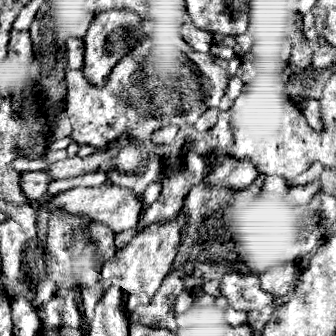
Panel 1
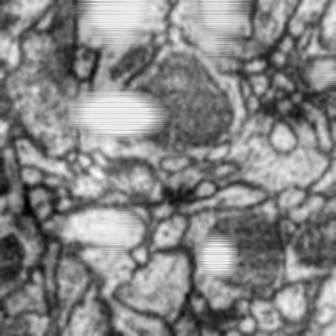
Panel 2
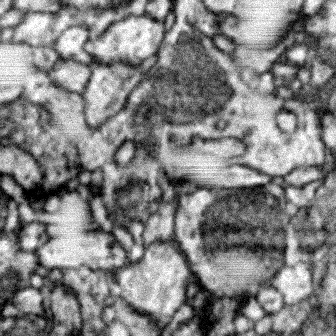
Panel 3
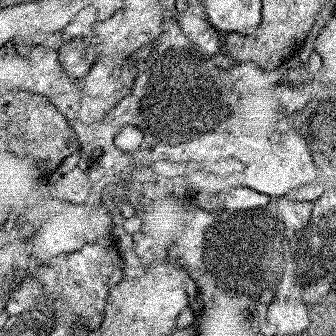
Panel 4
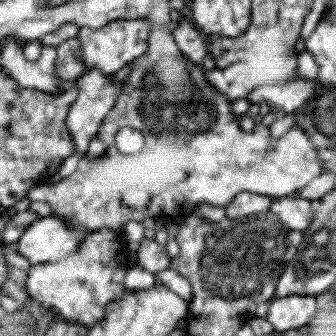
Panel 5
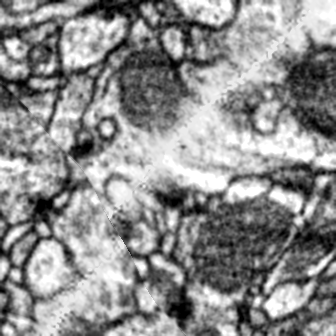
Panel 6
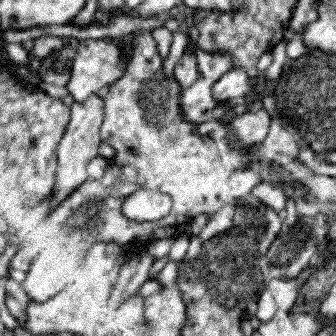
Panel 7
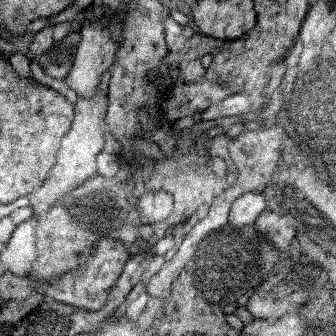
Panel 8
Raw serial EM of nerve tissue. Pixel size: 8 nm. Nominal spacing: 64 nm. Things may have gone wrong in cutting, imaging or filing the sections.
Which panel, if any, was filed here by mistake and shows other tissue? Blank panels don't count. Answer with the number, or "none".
none

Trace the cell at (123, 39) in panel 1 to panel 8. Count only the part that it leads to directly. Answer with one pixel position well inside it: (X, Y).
(76, 163)

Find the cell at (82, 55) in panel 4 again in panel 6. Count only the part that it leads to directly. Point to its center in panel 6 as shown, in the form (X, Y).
(43, 59)

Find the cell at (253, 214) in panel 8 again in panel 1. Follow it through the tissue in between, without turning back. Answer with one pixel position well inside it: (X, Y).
(237, 176)

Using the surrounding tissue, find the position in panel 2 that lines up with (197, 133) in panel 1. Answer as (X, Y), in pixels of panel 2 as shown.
(206, 163)

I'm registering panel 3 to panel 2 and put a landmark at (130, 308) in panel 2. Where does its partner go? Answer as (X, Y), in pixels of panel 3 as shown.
(127, 299)

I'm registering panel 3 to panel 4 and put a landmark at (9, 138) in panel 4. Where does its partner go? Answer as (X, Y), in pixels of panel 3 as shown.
(10, 159)

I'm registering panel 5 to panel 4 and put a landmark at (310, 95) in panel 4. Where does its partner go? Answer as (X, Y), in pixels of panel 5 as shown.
(309, 91)

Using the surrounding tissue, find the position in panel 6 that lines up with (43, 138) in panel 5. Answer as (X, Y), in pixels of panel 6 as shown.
(49, 159)

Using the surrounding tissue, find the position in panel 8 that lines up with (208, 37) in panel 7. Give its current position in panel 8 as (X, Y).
(220, 64)

